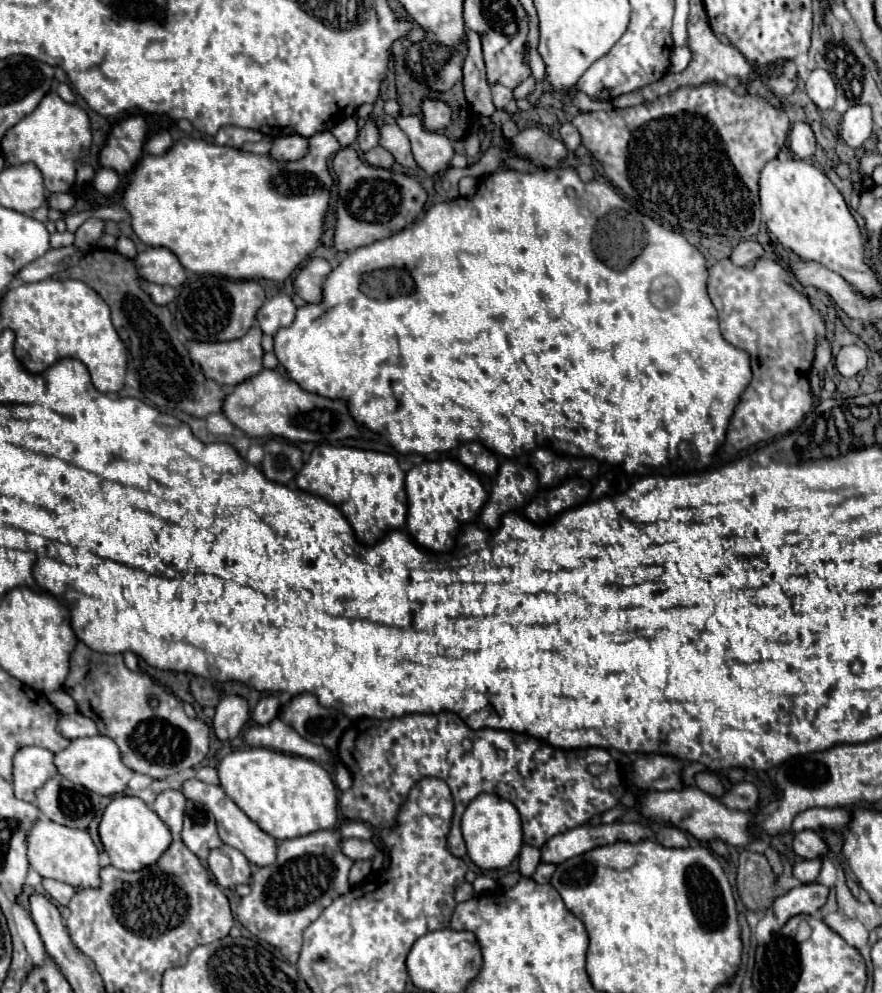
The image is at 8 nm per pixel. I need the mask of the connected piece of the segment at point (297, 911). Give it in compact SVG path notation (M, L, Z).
M336 829L314 831L310 835L286 839L278 845L278 859L270 867L260 867L252 875L252 893L240 899L236 915L240 923L258 939L280 949L286 961L296 965L302 949L304 929L340 895L350 891L348 873L354 865L342 853L342 837Z

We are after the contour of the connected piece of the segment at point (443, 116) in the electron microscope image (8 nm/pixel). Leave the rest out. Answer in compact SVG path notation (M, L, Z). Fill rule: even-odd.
M426 97L422 101L424 111L424 125L430 131L442 131L452 123L452 107L440 99Z

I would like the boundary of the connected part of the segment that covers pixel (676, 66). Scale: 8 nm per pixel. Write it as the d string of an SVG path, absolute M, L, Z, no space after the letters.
M674 47L670 59L672 59L672 67L670 67L670 71L678 73L678 71L684 71L684 69L690 65L690 61L692 61L692 53L690 53L688 47Z

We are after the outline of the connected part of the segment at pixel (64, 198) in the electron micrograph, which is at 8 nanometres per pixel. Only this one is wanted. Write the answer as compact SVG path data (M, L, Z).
M50 193L50 195L46 197L46 203L48 203L50 209L58 209L58 211L66 213L66 211L72 209L74 199L72 199L72 195L68 195L68 193Z

